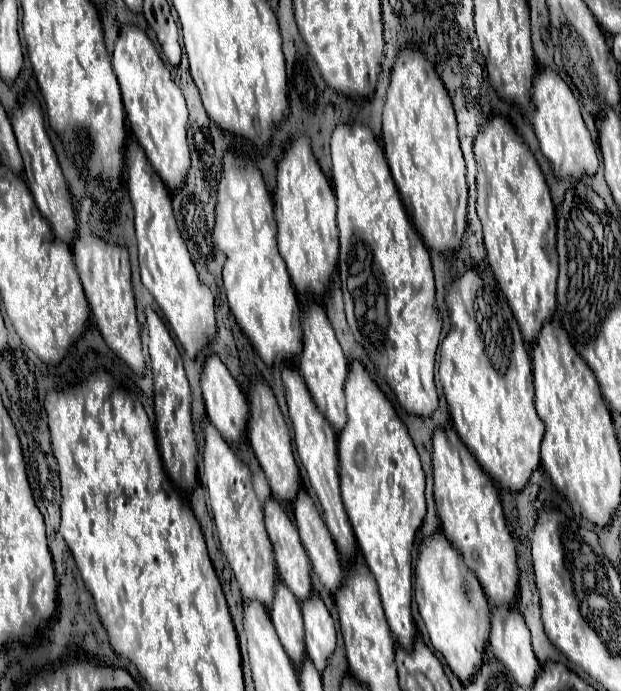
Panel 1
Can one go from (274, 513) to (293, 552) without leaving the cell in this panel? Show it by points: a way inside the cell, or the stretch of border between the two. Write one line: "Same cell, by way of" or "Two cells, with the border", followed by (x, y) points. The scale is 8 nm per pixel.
Same cell, by way of (280, 534)

